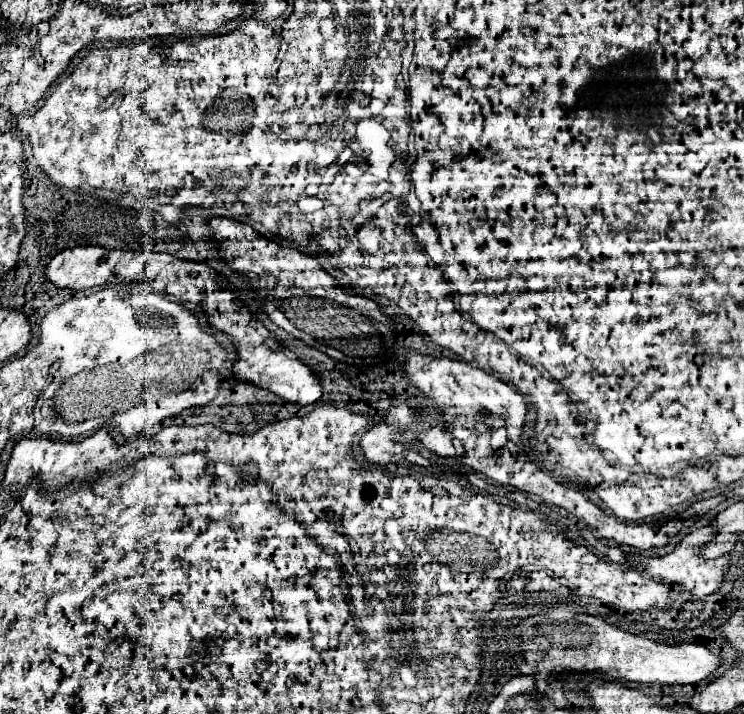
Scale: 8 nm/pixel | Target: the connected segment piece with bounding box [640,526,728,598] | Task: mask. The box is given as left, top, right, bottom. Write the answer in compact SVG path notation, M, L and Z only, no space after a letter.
M710 526L698 528L698 530L690 532L690 534L686 534L682 538L682 542L666 556L650 556L650 558L640 556L640 568L650 572L650 576L656 578L656 580L676 582L676 586L686 588L696 598L704 598L704 596L712 594L712 592L718 590L720 582L724 580L724 572L726 572L726 566L728 566L728 556L716 558L716 560L704 560L704 558L698 556L698 546L702 546L706 540L710 540L712 532L714 532L714 528L710 528Z

